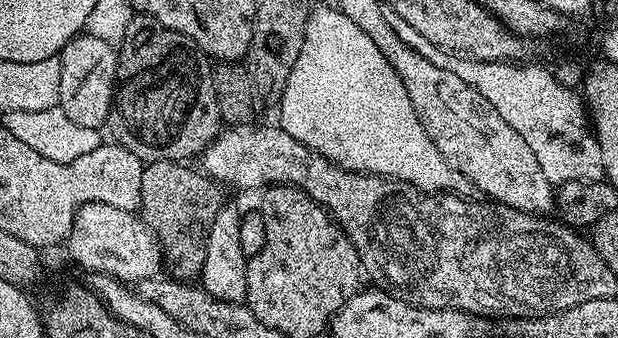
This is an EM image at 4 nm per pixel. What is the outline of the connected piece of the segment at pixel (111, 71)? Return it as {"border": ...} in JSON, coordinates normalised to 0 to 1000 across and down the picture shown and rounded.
{"border":[[[133,95],[123,109],[117,109],[107,133],[97,151],[95,160],[99,172],[99,219],[95,222],[95,314],[100,328],[104,328],[117,364],[128,364],[128,376],[147,376],[154,385],[162,385],[165,379],[163,367],[175,352],[176,334],[180,346],[180,325],[186,311],[186,266],[193,249],[189,237],[189,148],[184,136],[167,127],[167,115],[154,115],[154,104],[147,104],[141,95]]]}

